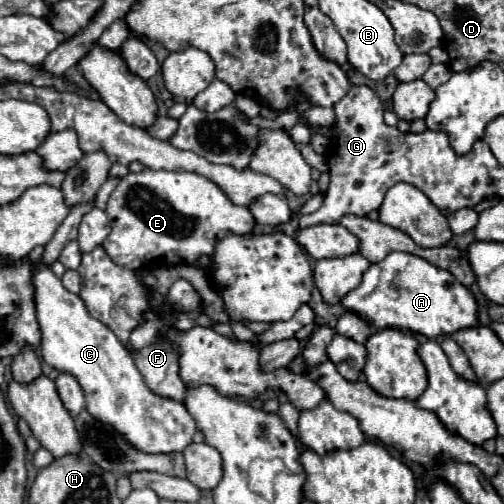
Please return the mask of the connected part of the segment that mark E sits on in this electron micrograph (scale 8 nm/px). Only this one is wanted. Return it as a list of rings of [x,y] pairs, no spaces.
[[[151,168],[121,178],[105,212],[111,222],[111,234],[105,238],[103,248],[115,264],[129,270],[173,264],[195,266],[201,254],[213,254],[213,246],[227,232],[247,234],[255,224],[249,208],[235,206],[209,178],[195,172]]]

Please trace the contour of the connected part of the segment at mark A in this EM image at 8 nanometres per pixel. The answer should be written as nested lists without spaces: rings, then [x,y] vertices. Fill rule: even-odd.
[[[403,252],[389,254],[385,260],[371,264],[369,270],[363,274],[363,282],[341,298],[341,306],[349,312],[359,314],[379,330],[401,328],[401,330],[419,332],[427,338],[437,338],[441,336],[441,332],[453,334],[457,330],[471,328],[477,324],[477,302],[469,288],[457,282],[451,276],[451,272],[439,270],[437,266],[431,266],[423,258],[413,254],[403,254]],[[381,270],[395,272],[395,278],[391,282],[391,288],[397,290],[395,298],[391,298],[379,288]],[[369,288],[375,290],[369,294]]]

